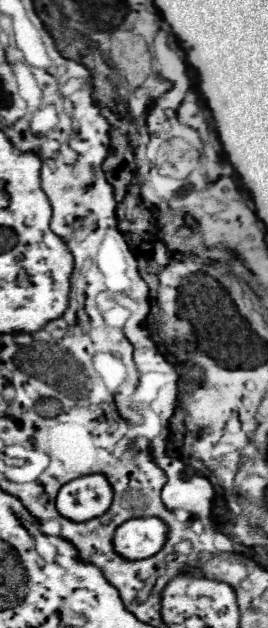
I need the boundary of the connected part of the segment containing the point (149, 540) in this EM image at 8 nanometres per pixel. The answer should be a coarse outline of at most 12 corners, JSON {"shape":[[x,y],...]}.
{"shape":[[160,518],[118,526],[114,548],[128,560],[160,552],[168,526]]}

